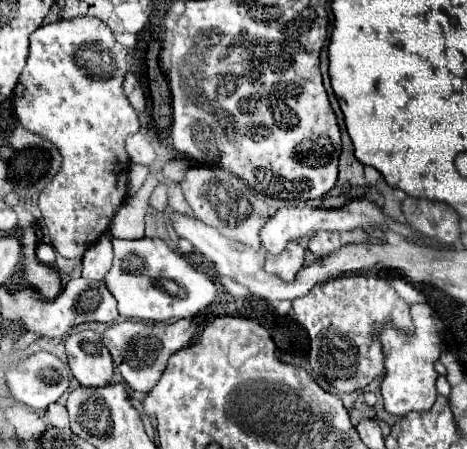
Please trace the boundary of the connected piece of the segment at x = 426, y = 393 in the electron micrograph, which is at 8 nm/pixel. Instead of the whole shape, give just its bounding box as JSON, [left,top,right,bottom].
[380,304,444,418]

